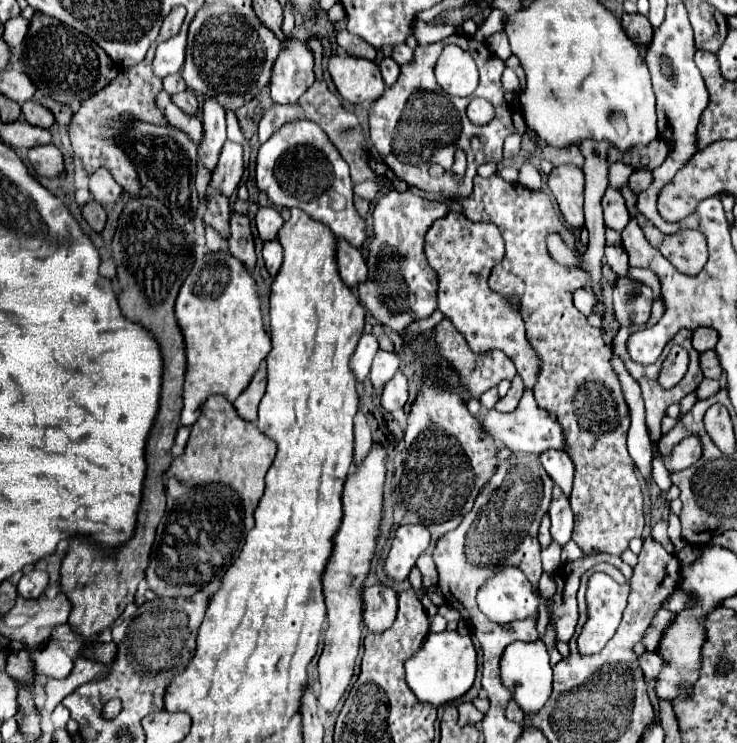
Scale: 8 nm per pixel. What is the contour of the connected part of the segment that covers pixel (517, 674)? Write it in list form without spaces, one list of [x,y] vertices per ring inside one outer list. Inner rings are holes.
[[[517,641],[517,643],[509,645],[501,659],[501,679],[513,691],[513,699],[519,703],[523,713],[539,711],[545,705],[545,701],[549,699],[551,683],[553,683],[553,673],[551,673],[549,655],[547,655],[545,645],[541,641],[535,641],[535,643]]]

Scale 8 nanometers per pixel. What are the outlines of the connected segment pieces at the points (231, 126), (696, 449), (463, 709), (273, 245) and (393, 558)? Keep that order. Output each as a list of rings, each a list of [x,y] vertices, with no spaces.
[[[226,110],[225,113],[227,139],[242,145],[248,145],[248,141],[241,132],[235,113],[231,110]]]
[[[689,435],[687,439],[683,439],[681,443],[675,445],[671,457],[663,457],[663,455],[659,455],[659,451],[655,451],[655,455],[665,461],[667,471],[687,469],[687,467],[691,467],[703,455],[701,439],[697,439],[697,435]]]
[[[461,703],[459,705],[459,725],[479,725],[481,719],[483,719],[484,714],[475,709],[473,703]]]
[[[279,239],[265,241],[265,243],[263,243],[263,259],[265,259],[267,271],[269,271],[271,275],[277,275],[281,263],[283,263],[283,247],[281,247]]]
[[[401,525],[395,533],[393,547],[385,559],[385,573],[391,581],[399,583],[407,579],[421,551],[429,547],[431,535],[423,525]]]

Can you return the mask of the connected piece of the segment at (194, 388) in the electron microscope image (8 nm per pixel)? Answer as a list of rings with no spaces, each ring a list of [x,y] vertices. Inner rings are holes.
[[[221,251],[195,261],[181,285],[175,313],[187,345],[181,425],[193,425],[209,395],[219,393],[235,401],[245,391],[261,361],[269,355],[271,339],[263,327],[257,281],[239,259]]]

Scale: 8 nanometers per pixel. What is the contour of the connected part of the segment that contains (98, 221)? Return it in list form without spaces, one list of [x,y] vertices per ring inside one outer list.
[[[91,199],[91,201],[83,207],[83,217],[85,217],[85,221],[87,221],[97,233],[103,231],[107,213],[105,213],[105,207],[103,207],[101,203],[97,203],[95,199]]]

